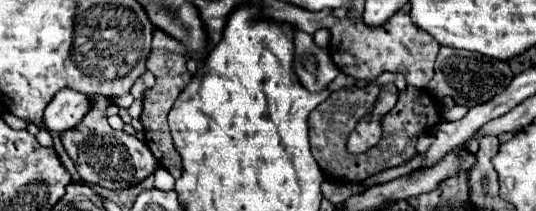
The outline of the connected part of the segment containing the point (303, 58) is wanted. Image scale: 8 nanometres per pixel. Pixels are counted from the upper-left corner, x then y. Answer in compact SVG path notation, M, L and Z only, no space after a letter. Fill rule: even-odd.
M295 32L295 60L293 70L299 82L309 92L321 92L339 74L327 50L315 46L313 36L305 32Z

